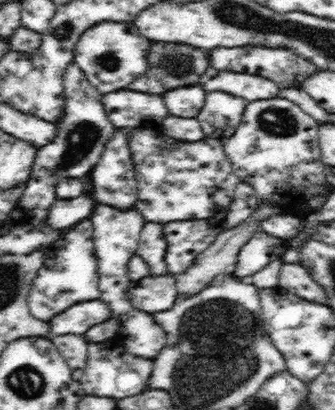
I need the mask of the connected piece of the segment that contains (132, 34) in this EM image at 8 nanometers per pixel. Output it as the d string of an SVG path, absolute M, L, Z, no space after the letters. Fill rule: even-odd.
M105 21L84 31L73 48L73 61L100 93L128 89L128 85L148 71L148 49L153 43L140 34L134 22Z

